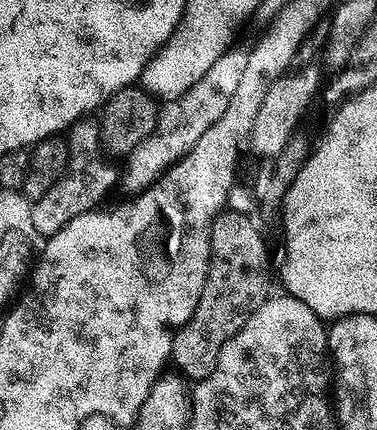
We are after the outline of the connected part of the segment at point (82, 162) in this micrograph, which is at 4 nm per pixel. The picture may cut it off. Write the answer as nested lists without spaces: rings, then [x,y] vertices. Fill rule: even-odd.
[[[91,118],[79,120],[71,125],[65,139],[71,147],[71,163],[67,175],[55,183],[41,199],[30,205],[33,214],[33,230],[35,236],[39,238],[57,234],[57,230],[73,222],[77,214],[96,211],[106,201],[103,199],[110,194],[111,187],[115,183],[119,184],[121,180],[120,169],[115,169],[116,161],[110,155],[103,156],[105,143],[100,125],[96,121],[94,124]]]

